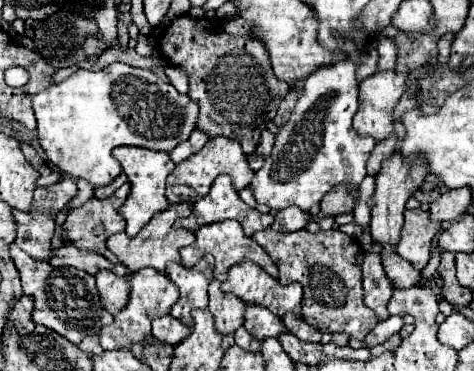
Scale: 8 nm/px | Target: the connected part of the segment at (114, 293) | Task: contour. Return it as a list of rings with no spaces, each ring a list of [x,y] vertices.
[[[100,270],[96,274],[96,284],[104,308],[110,314],[118,314],[120,308],[126,306],[126,300],[130,296],[130,286],[126,284],[126,276],[120,278],[110,270]]]

